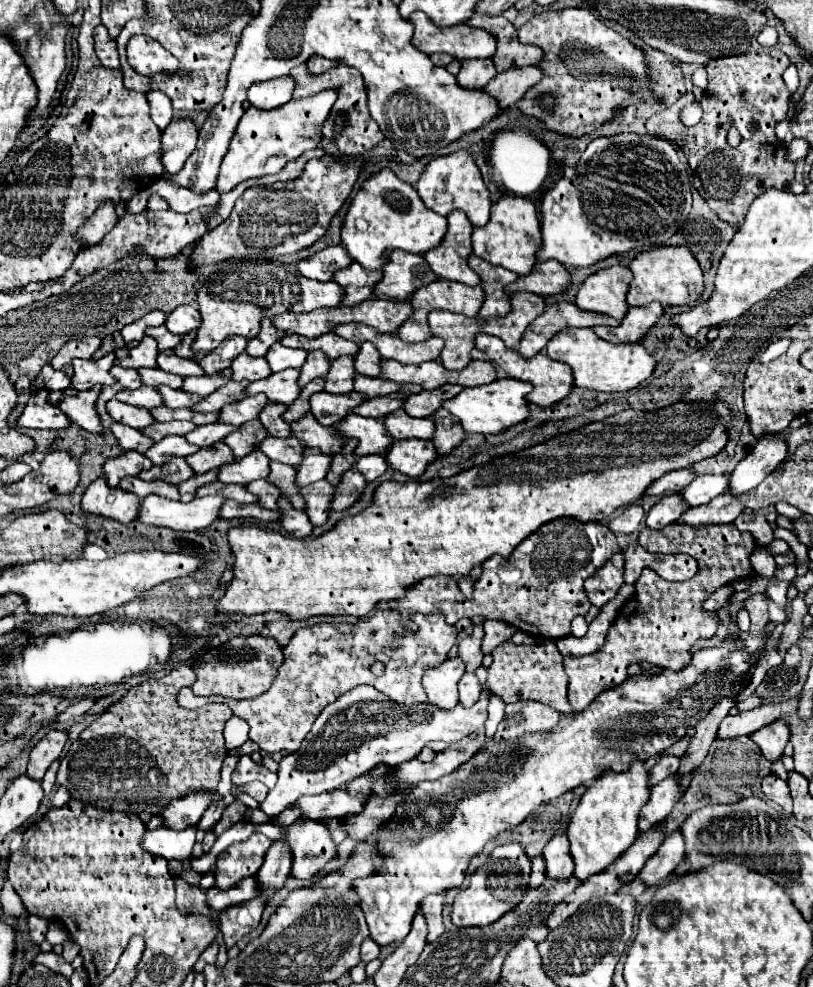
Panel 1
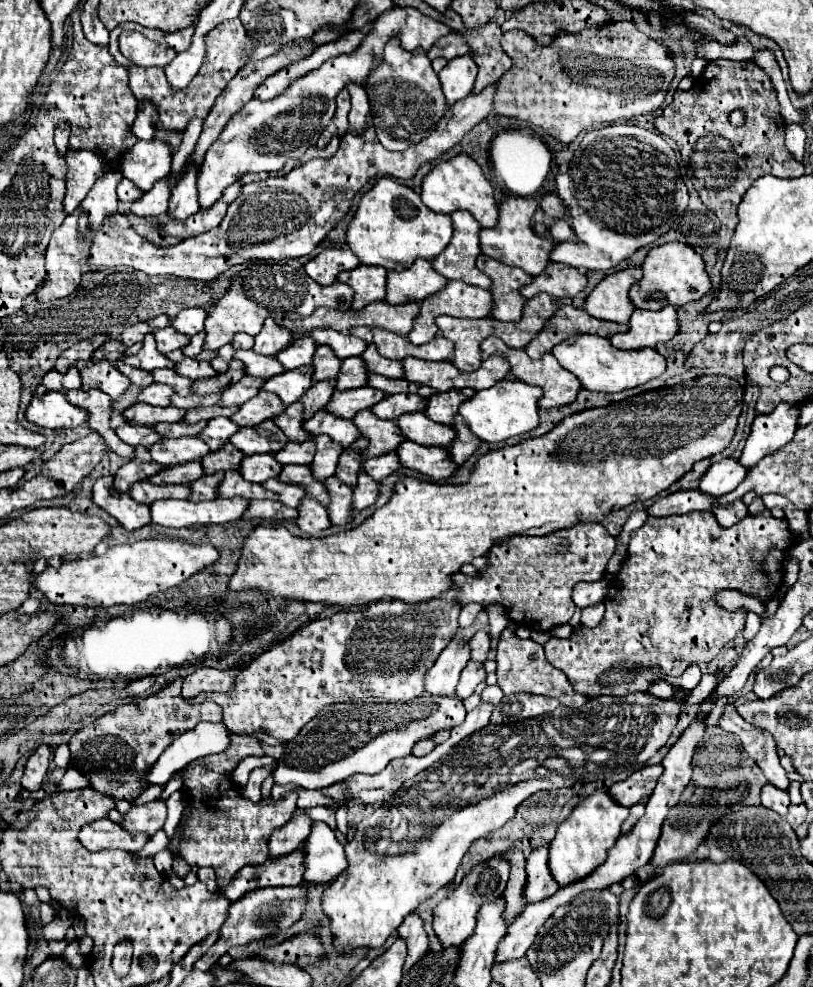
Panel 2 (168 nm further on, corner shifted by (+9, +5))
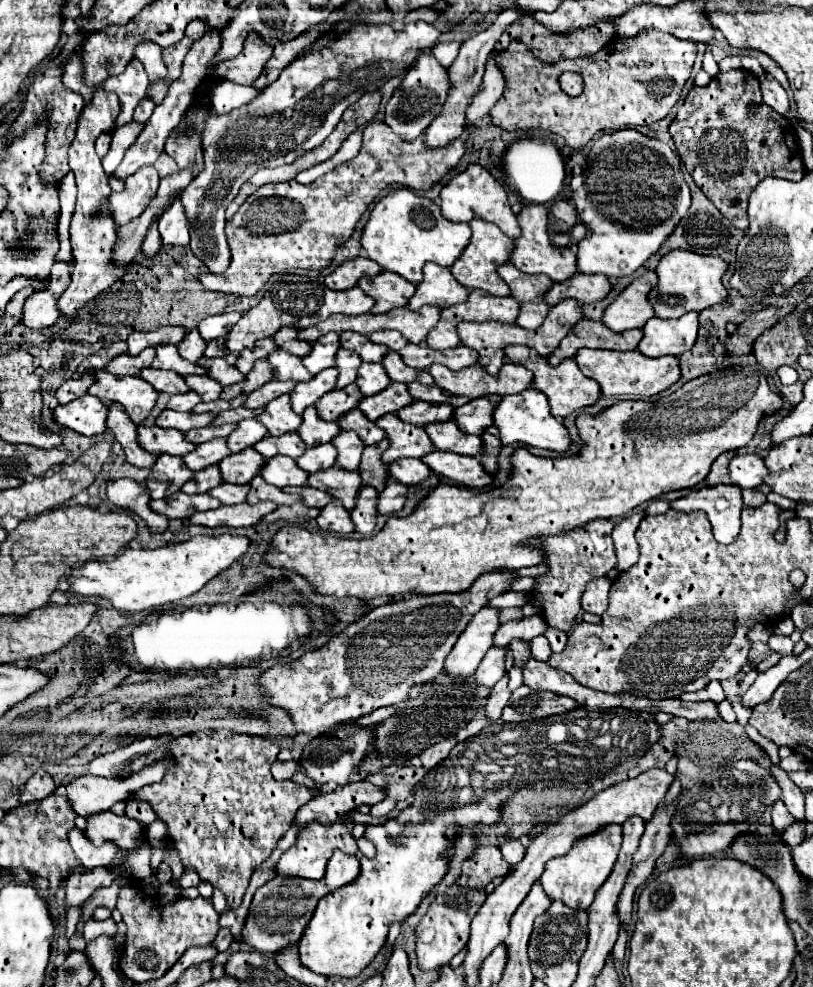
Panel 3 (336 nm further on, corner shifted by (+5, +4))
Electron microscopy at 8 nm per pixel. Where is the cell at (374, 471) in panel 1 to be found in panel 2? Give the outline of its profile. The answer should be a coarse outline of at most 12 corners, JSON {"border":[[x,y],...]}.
{"border":[[394,452],[372,456],[362,470],[374,480],[382,480],[400,468]]}

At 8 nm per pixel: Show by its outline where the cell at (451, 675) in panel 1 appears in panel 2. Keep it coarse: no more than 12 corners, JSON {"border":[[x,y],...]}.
{"border":[[450,642],[424,676],[430,694],[452,696],[470,660],[466,644]]}

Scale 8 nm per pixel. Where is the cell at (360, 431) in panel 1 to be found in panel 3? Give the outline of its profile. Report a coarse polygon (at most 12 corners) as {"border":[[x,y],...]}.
{"border":[[396,413],[376,425],[390,441],[384,463],[420,459],[436,449],[424,427]]}

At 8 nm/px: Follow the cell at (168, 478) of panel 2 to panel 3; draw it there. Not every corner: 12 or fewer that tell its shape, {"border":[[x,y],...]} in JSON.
{"border":[[218,467],[198,471],[184,493],[208,493],[222,485]]}

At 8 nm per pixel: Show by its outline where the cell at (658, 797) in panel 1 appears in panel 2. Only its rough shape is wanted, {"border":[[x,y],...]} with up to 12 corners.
{"border":[[646,800],[630,806],[630,816],[624,820],[622,832],[628,832],[644,814]]}

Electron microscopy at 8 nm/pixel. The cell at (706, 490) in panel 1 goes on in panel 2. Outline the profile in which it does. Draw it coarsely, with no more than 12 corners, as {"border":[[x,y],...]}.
{"border":[[724,458],[706,470],[698,490],[710,496],[732,492],[744,466]]}

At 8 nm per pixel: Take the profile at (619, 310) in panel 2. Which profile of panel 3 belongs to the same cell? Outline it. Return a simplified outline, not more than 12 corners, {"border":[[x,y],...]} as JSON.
{"border":[[646,271],[604,311],[614,333],[642,329],[654,317],[648,293],[658,275]]}

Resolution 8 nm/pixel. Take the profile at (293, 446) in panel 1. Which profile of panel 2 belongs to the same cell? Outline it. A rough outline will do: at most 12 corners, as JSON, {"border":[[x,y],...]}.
{"border":[[288,442],[274,452],[280,464],[312,462],[314,442]]}

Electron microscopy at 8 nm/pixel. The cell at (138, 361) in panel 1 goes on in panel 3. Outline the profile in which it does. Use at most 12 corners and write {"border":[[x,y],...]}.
{"border":[[156,347],[154,369],[180,375],[206,375],[208,369],[188,363],[176,347]]}

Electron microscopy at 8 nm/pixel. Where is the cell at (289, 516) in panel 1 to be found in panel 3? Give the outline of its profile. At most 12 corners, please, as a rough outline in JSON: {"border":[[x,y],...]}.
{"border":[[328,503],[316,519],[322,531],[348,535],[354,531],[342,503]]}

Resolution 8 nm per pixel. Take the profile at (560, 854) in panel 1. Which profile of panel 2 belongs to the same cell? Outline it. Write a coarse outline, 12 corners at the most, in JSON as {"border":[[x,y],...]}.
{"border":[[548,844],[526,860],[528,902],[544,900],[560,888],[548,868]]}

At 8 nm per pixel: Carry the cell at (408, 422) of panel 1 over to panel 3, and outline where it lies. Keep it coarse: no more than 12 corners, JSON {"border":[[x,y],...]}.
{"border":[[452,423],[424,427],[440,451],[478,457],[480,437]]}

